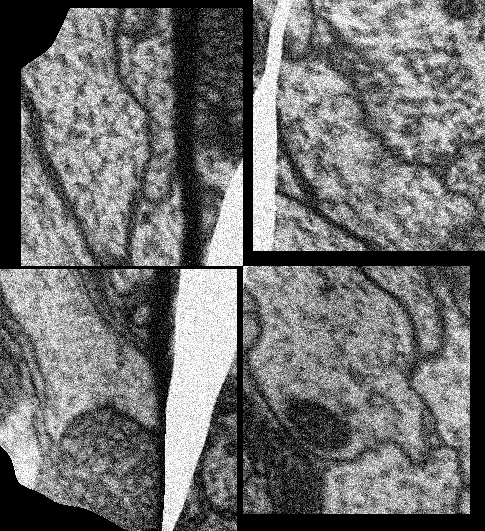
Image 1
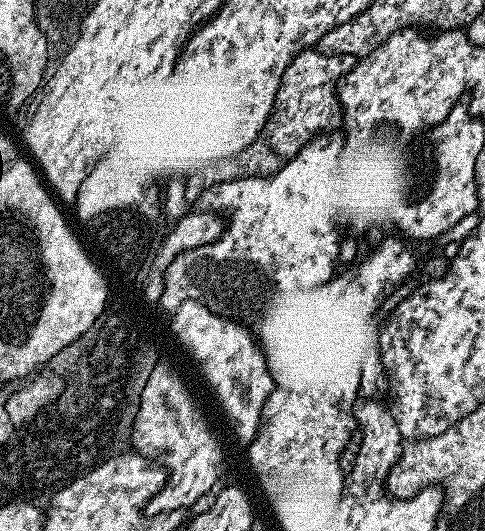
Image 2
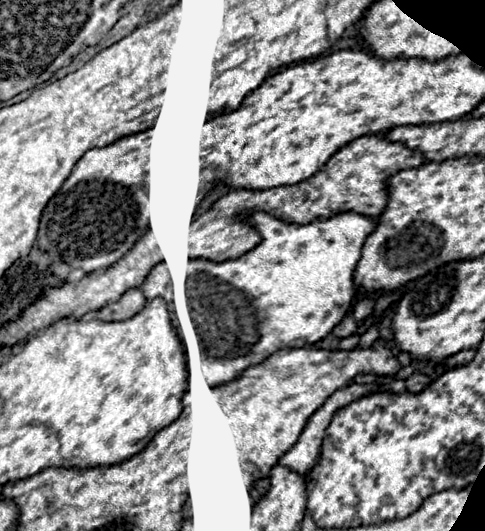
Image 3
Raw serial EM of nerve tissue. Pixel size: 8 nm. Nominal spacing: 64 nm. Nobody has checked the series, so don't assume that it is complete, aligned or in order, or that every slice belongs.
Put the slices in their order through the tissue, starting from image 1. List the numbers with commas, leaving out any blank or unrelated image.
1, 2, 3

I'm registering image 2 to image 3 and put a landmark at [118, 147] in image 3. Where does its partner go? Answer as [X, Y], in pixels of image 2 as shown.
[107, 170]

